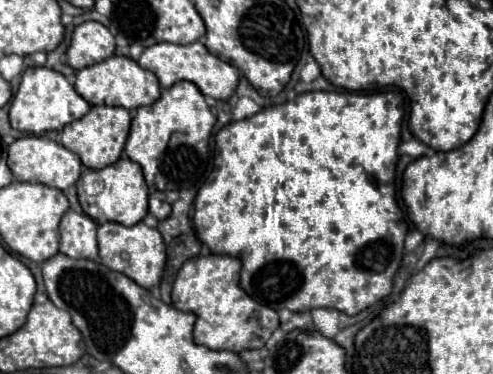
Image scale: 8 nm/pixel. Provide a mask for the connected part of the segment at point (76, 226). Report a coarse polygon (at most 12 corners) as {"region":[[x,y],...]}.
{"region":[[67,211],[59,251],[71,259],[97,259],[97,223]]}

